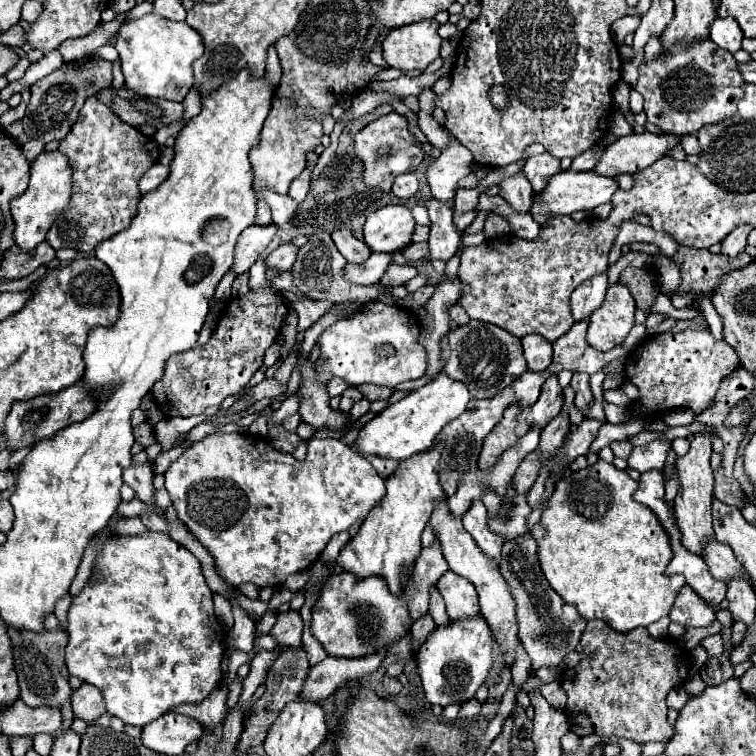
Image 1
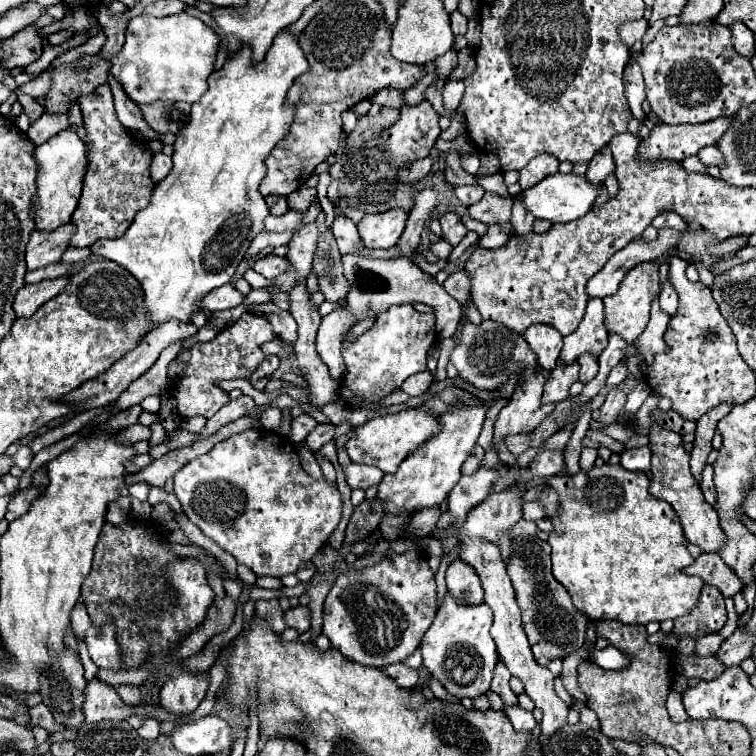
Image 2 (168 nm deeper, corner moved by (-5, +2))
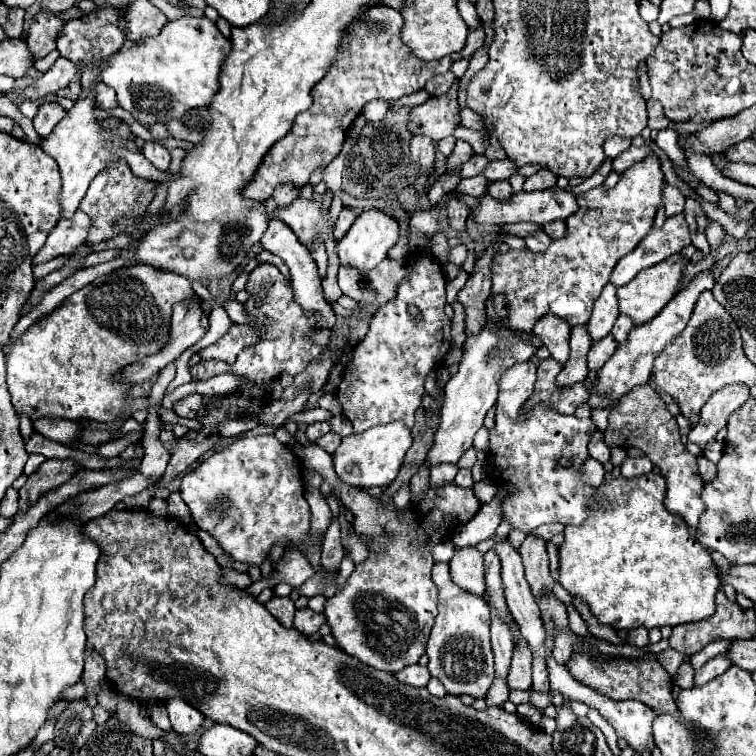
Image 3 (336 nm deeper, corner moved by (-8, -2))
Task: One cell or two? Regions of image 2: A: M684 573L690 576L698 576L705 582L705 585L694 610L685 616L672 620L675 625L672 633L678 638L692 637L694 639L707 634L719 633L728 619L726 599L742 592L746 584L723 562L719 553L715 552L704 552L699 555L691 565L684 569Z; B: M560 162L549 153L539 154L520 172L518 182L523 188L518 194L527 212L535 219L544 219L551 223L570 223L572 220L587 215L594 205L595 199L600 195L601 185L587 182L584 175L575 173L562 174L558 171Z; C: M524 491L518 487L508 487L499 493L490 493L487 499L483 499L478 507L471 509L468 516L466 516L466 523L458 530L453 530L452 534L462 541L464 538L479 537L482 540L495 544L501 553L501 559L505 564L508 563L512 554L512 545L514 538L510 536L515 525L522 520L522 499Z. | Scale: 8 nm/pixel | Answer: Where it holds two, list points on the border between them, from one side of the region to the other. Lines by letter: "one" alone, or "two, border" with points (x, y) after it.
A: two, border (705, 584), (713, 585), (725, 599)
B: two, border (557, 171), (540, 180), (523, 190)
C: one

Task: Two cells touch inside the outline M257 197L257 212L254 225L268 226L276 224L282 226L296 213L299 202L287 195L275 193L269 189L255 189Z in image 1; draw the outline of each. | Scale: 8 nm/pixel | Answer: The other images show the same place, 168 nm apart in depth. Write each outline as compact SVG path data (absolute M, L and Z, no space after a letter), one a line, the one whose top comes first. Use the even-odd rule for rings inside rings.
M255 189L255 197L257 201L264 200L268 204L273 224L276 226L282 226L289 220L296 213L299 205L299 202L295 202L290 196L281 195L269 189Z
M264 200L257 201L257 212L254 220L254 225L268 226L272 223L272 215L268 204L266 204Z

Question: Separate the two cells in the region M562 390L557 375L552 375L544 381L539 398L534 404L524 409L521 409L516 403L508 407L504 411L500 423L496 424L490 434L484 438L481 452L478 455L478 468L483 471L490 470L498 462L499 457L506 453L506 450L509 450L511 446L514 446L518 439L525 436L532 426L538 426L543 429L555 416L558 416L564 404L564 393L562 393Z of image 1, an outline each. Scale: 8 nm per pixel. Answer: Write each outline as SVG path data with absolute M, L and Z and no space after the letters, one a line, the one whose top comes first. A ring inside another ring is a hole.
M557 375L549 376L542 385L538 400L531 406L521 409L517 417L519 422L527 422L529 426L545 428L555 416L560 414L564 404L564 393Z
M516 403L508 407L504 411L500 423L496 424L490 434L484 438L481 452L478 455L478 468L480 470L488 471L494 467L499 457L530 430L531 426L527 422L517 420L520 412L521 408Z

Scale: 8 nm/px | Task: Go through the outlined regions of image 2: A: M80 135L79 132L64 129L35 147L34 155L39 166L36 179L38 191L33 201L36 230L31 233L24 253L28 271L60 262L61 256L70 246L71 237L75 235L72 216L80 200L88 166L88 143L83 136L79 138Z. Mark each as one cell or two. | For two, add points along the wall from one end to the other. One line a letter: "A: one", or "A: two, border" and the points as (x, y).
A: two, border (71, 222), (68, 221), (59, 225), (54, 230), (36, 229)

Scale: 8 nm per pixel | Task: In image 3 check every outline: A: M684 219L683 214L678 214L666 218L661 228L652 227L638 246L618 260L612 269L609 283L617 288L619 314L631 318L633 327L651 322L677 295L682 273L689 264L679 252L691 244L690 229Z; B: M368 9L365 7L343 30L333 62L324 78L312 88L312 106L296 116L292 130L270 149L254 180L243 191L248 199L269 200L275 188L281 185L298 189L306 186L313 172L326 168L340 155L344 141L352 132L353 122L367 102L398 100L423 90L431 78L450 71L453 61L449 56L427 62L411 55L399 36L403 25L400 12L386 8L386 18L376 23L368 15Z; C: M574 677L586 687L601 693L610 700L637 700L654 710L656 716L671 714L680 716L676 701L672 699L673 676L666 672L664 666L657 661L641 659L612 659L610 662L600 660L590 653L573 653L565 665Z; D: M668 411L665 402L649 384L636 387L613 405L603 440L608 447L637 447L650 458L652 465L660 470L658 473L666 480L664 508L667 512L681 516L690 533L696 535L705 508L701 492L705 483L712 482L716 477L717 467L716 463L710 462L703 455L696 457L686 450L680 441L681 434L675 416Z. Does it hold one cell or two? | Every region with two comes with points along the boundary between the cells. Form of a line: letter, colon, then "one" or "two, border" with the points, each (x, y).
A: two, border (678, 254), (674, 253), (660, 262), (645, 267), (630, 281), (617, 288)
B: one
C: one
D: two, border (697, 457), (697, 473), (704, 483)

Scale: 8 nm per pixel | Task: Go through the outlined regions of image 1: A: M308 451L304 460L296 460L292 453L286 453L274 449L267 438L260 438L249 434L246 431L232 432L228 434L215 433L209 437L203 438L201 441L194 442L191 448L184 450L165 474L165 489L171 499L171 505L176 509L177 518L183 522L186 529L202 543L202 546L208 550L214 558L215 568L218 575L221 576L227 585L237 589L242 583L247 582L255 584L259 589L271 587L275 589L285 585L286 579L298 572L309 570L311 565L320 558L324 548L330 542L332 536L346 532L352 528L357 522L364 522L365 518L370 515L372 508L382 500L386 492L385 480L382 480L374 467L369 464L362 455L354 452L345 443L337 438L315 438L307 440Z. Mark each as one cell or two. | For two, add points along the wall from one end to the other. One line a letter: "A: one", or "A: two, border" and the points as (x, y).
A: one

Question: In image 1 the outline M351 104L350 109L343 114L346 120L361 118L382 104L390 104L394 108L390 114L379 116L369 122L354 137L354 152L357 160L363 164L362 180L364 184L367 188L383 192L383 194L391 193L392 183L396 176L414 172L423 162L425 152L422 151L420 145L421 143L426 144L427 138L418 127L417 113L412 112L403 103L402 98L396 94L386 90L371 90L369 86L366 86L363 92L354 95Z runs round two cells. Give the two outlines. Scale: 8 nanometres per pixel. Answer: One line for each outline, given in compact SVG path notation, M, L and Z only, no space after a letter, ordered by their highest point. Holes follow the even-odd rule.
M369 86L363 89L363 92L354 95L350 109L344 112L343 117L346 120L357 119L369 114L375 110L377 106L382 104L390 104L393 110L398 114L401 114L407 119L409 132L414 135L416 140L422 144L426 144L427 138L424 133L418 127L417 113L412 112L406 104L403 103L402 98L387 92L386 90L371 90Z
M395 111L369 122L354 137L354 152L357 160L363 164L362 180L367 188L383 194L391 193L396 176L414 172L423 162L425 152L420 145L420 141L409 132L407 119Z

